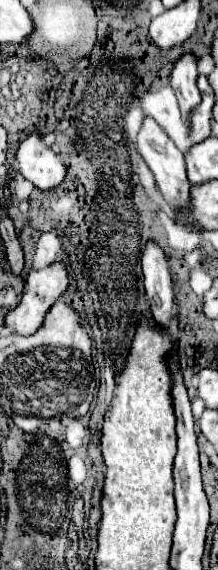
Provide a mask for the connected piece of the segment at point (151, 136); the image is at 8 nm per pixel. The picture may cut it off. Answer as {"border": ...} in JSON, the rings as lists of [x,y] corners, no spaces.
{"border":[[[146,116],[144,124],[140,128],[140,134],[136,136],[136,148],[142,154],[142,158],[146,160],[146,164],[150,166],[150,170],[154,172],[156,184],[164,196],[164,200],[170,204],[172,210],[178,210],[182,206],[188,204],[188,190],[190,190],[190,182],[186,178],[186,164],[184,164],[184,154],[176,148],[176,144],[170,140],[170,136],[156,124],[154,118]]]}

